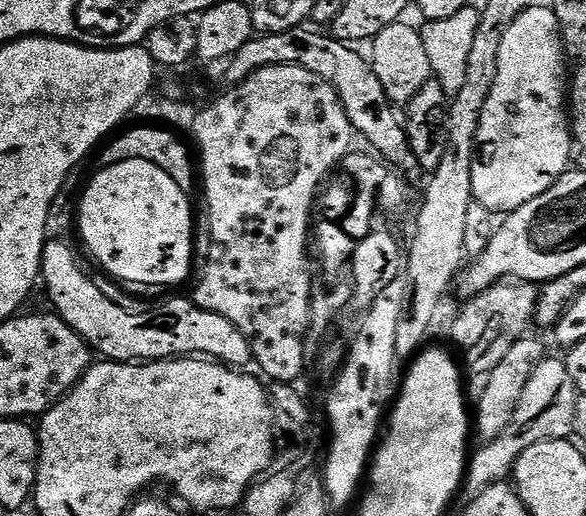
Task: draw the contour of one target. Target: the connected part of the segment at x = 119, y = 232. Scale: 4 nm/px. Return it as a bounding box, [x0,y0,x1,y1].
[78,159,194,287]

